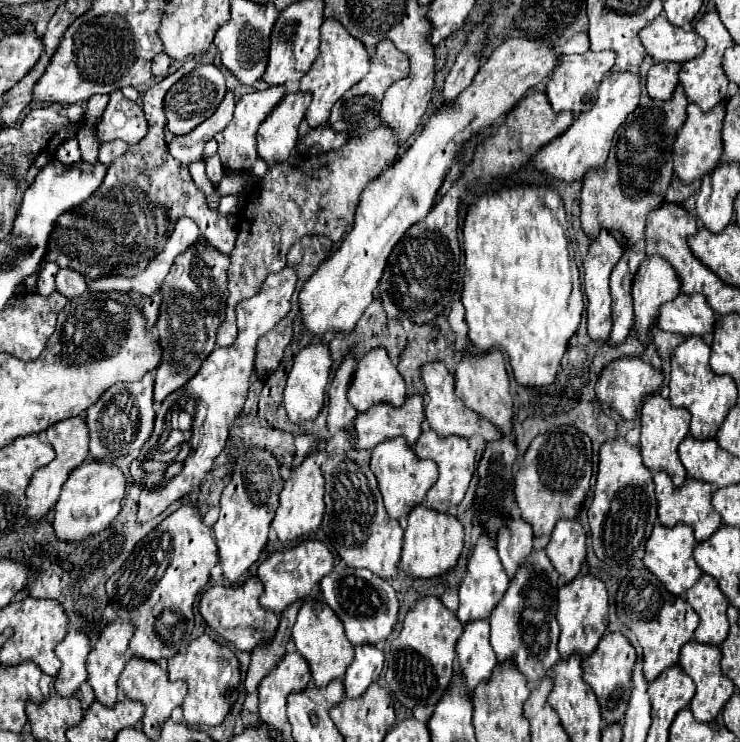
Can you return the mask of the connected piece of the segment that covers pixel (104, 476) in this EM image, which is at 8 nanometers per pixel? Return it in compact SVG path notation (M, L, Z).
M92 460L80 464L62 486L62 494L56 502L54 530L60 540L84 540L90 534L98 534L110 526L110 522L120 512L120 502L124 498L126 478L122 470L108 460Z

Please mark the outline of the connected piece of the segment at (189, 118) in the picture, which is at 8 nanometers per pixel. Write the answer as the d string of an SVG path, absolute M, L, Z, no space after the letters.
M198 64L190 74L182 76L182 80L178 80L174 88L170 88L170 92L166 92L166 100L164 100L166 128L172 134L186 134L194 130L202 120L206 120L206 116L214 114L224 94L226 94L226 86L220 68L216 68L214 64Z

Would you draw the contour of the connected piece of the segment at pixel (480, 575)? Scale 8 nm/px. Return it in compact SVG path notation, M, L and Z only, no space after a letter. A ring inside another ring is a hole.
M482 534L478 538L472 554L468 556L466 572L464 572L464 578L458 586L458 596L460 596L460 608L456 612L458 620L462 624L468 624L472 620L488 618L492 608L498 604L498 600L502 600L506 588L508 588L508 576L502 568L502 562L498 558L496 548L494 548L494 540L490 540L490 536L486 536L486 534Z

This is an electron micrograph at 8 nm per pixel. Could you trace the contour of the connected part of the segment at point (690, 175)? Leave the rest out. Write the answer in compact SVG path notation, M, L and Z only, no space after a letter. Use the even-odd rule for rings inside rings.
M724 102L718 104L710 112L702 112L696 104L688 104L686 108L686 120L682 128L678 130L676 142L672 146L672 160L674 160L674 176L682 184L690 184L698 178L702 178L706 172L712 172L722 156L722 118L724 118Z

